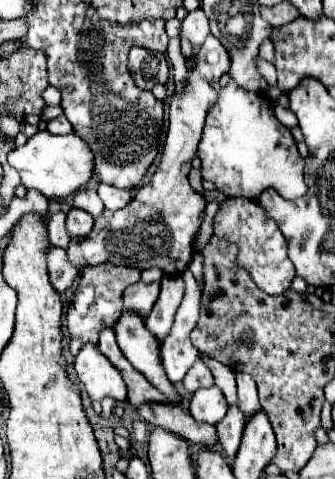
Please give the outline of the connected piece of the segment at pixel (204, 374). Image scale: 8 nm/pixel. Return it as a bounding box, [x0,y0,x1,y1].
[183,359,213,393]

